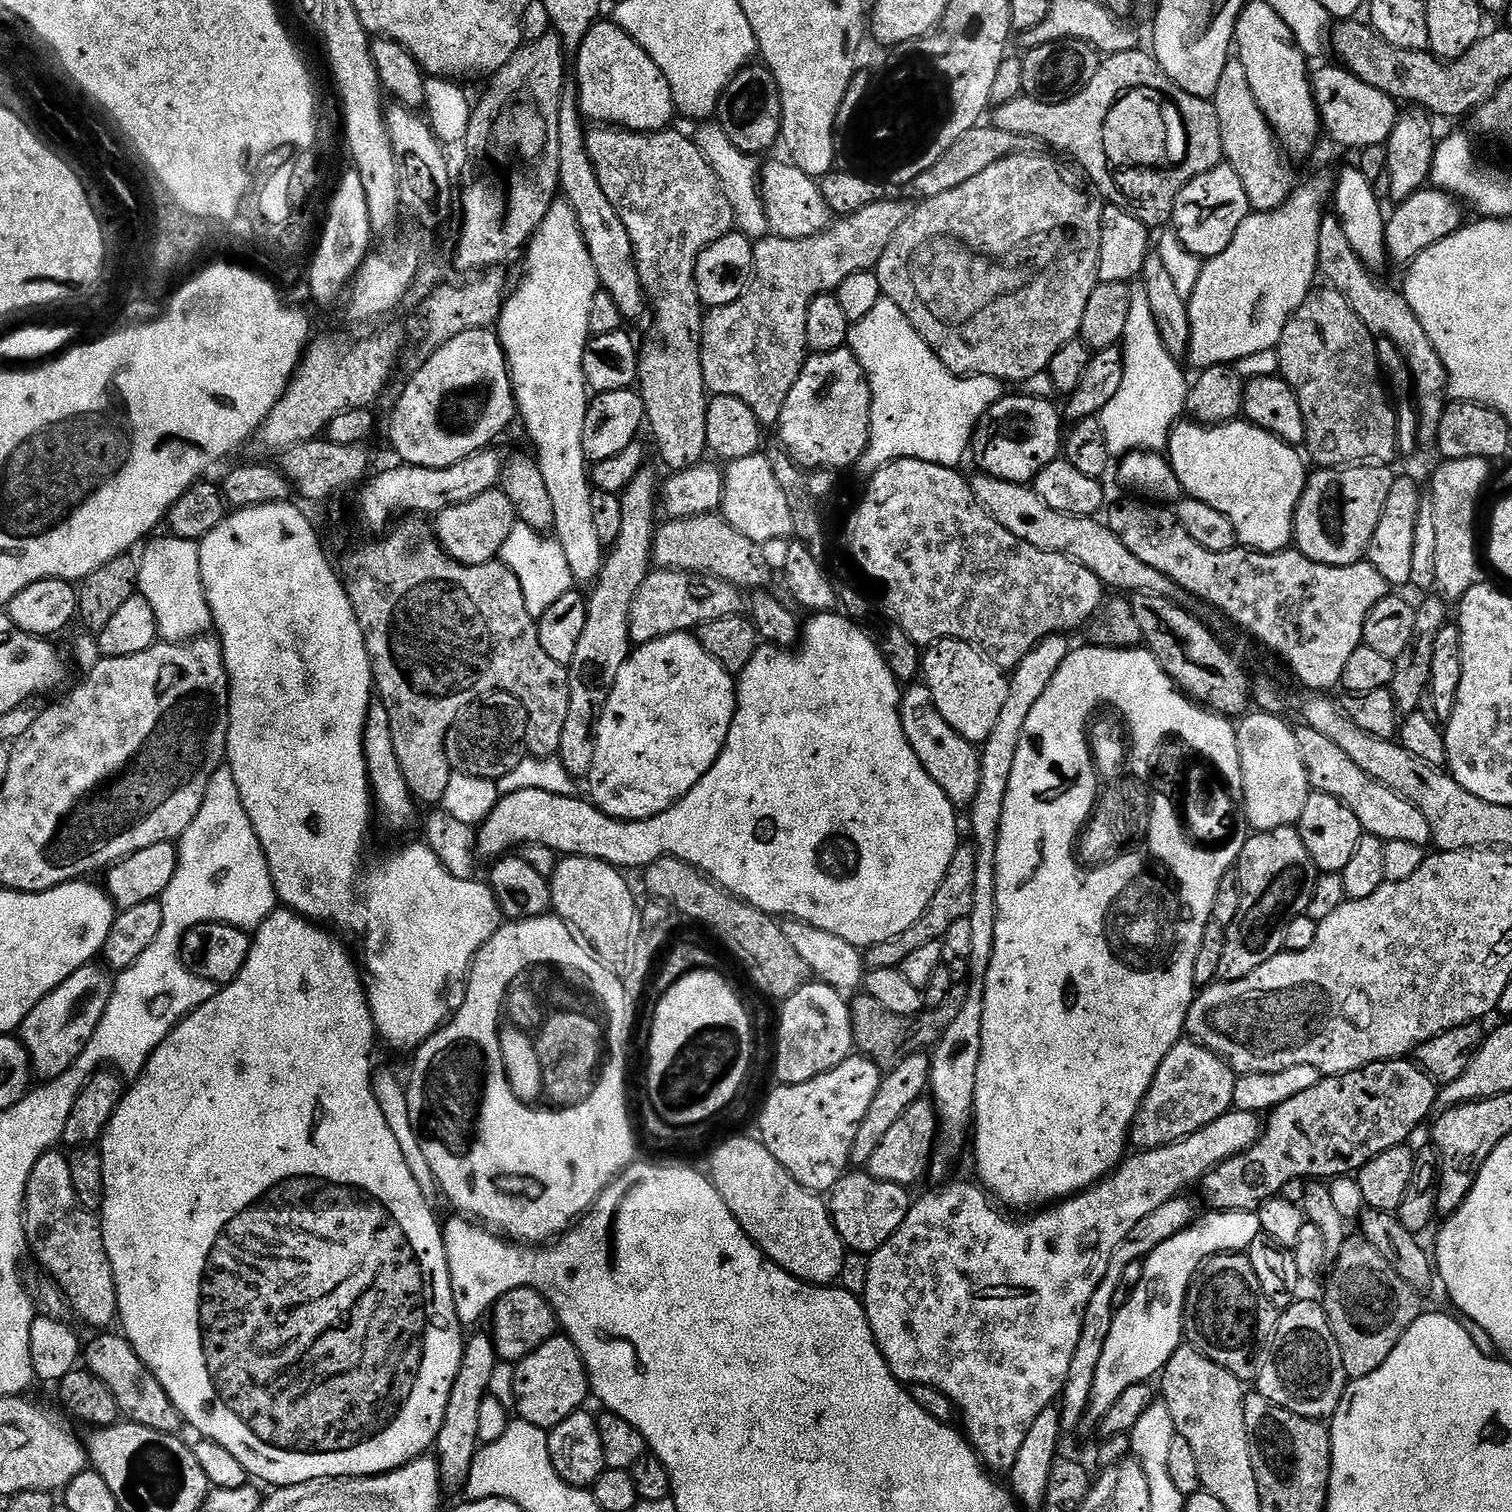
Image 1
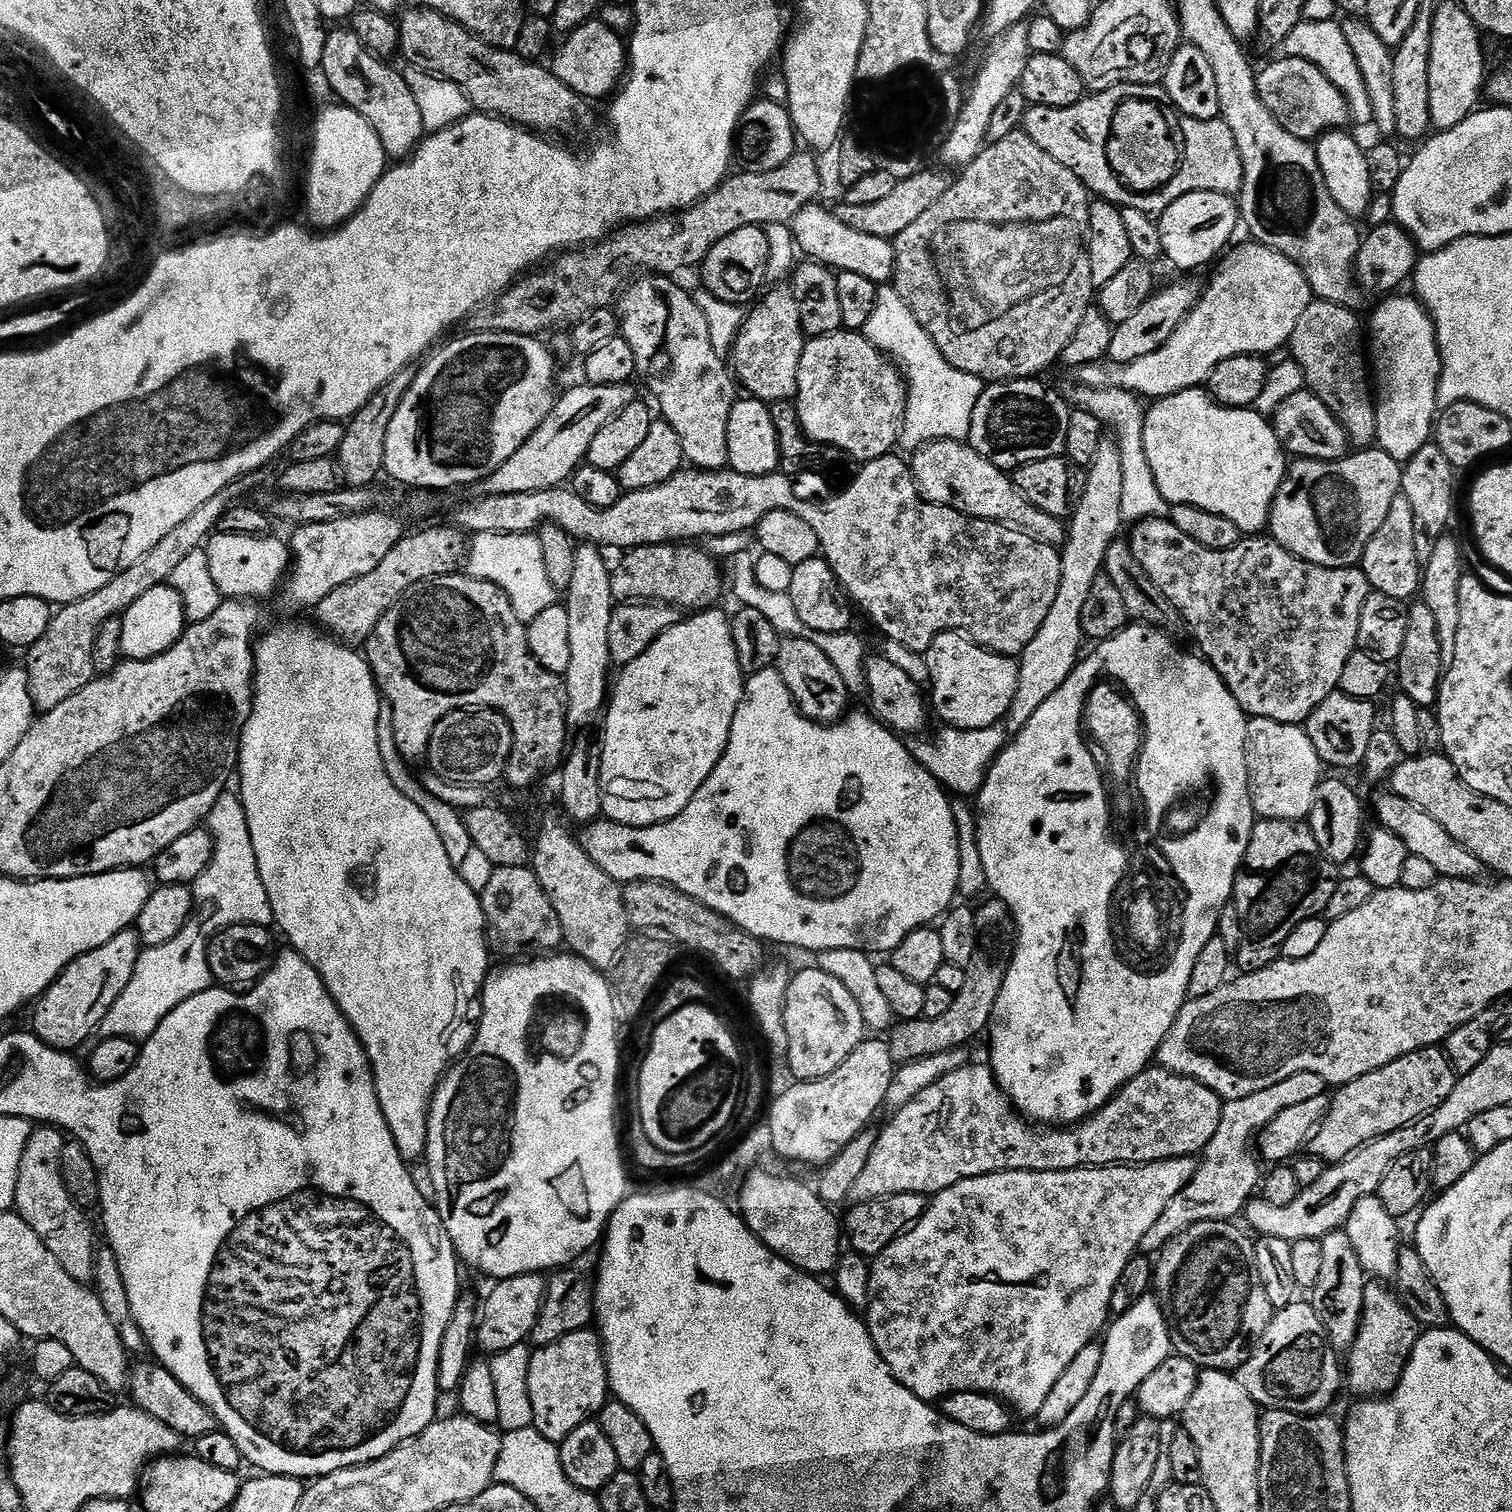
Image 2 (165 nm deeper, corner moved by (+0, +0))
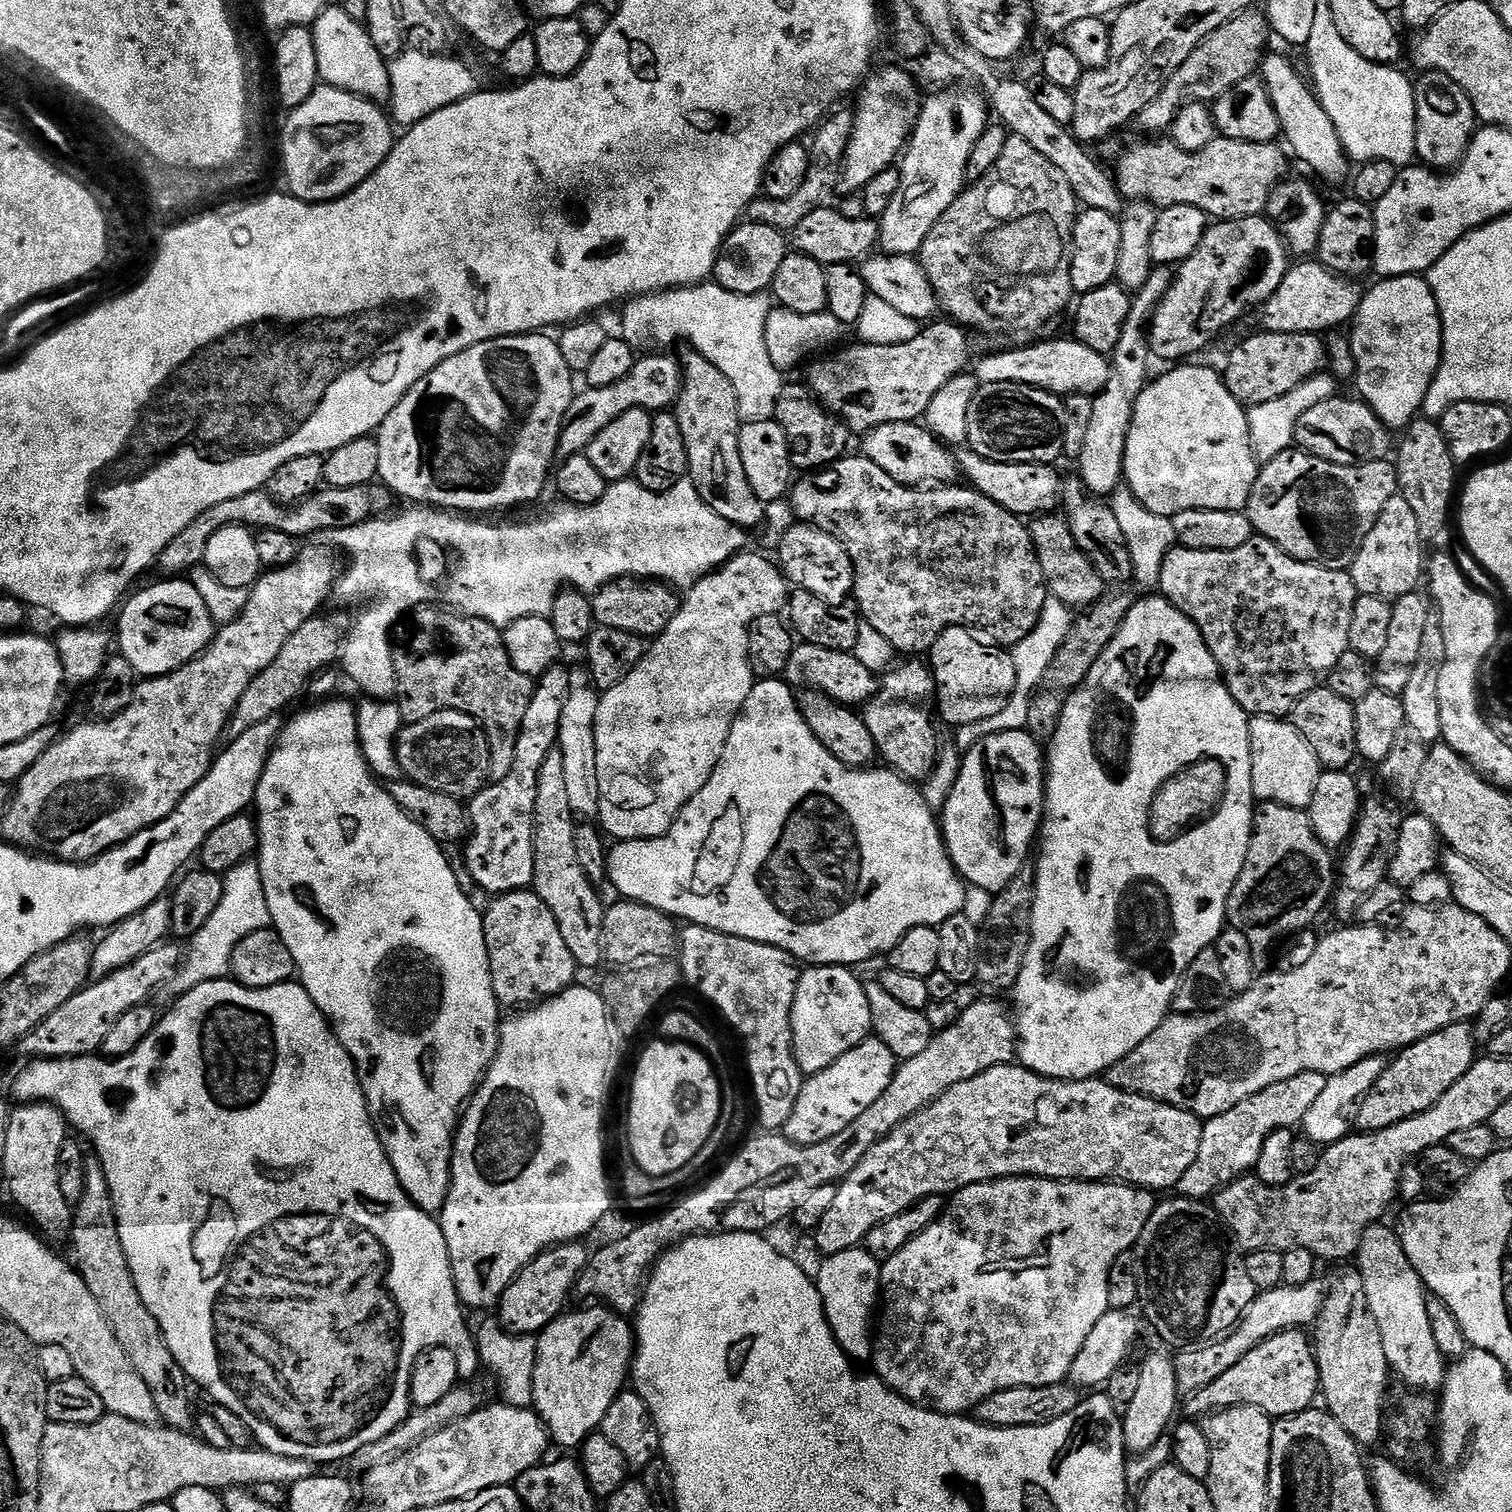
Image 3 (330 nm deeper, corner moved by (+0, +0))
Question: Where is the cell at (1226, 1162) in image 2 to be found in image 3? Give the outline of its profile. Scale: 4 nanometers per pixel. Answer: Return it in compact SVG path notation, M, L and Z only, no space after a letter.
M1303 1072L1294 1078L1286 1078L1286 1082L1266 1086L1266 1090L1246 1098L1246 1102L1238 1102L1238 1106L1234 1106L1234 1110L1226 1110L1226 1114L1211 1117L1204 1125L1198 1158L1194 1158L1194 1166L1182 1174L1175 1191L1185 1200L1204 1202L1215 1197L1227 1184L1249 1175L1255 1169L1258 1154L1262 1154L1262 1142L1266 1142L1274 1130L1295 1129L1303 1125L1306 1110L1314 1106L1327 1081L1328 1077L1317 1072Z

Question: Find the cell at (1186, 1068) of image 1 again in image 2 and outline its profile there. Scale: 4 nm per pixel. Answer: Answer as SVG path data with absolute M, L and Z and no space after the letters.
M969 1062L963 1064L958 1070L946 1074L946 1078L938 1078L938 1082L934 1082L934 1086L926 1086L926 1090L922 1090L922 1094L918 1094L918 1098L914 1098L914 1102L906 1102L906 1106L895 1109L891 1113L892 1121L884 1129L879 1129L876 1145L873 1152L870 1153L870 1159L867 1160L862 1174L856 1179L851 1199L855 1202L866 1202L867 1200L886 1198L894 1194L922 1194L931 1198L937 1192L946 1190L966 1178L974 1178L982 1174L994 1174L995 1172L1013 1172L1014 1170L1065 1172L1075 1168L1110 1168L1113 1164L1135 1166L1138 1164L1149 1164L1150 1162L1162 1162L1170 1158L1182 1158L1183 1156L1195 1157L1197 1154L1203 1153L1204 1147L1211 1142L1214 1134L1218 1134L1218 1122L1222 1118L1224 1106L1225 1101L1221 1100L1218 1094L1214 1094L1214 1090L1210 1090L1210 1086L1202 1086L1202 1082L1198 1082L1194 1078L1167 1072L1166 1069L1159 1066L1149 1066L1145 1068L1142 1074L1138 1074L1128 1083L1126 1087L1120 1089L1112 1099L1107 1100L1087 1120L1082 1120L1079 1124L1071 1126L1033 1126L1012 1107L1011 1100L1001 1090L1000 1083L996 1081L996 1076L992 1073L991 1067L987 1063L975 1064L975 1062Z

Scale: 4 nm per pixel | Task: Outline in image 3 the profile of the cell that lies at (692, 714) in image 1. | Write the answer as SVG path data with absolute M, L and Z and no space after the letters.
M745 550L739 556L727 560L720 568L701 578L693 588L687 589L680 612L672 619L670 626L666 626L666 630L651 641L650 647L638 662L638 666L634 666L634 670L630 670L630 674L626 674L626 678L622 678L622 682L618 682L618 686L607 689L601 695L594 726L594 738L598 750L598 790L600 791L598 824L609 837L613 836L611 838L613 841L653 840L666 835L672 829L677 814L688 805L690 798L694 798L694 794L698 794L698 790L702 790L702 786L706 786L710 774L714 774L714 770L722 758L722 750L726 750L732 723L740 715L742 706L754 683L752 663L748 657L748 627L758 618L774 616L781 611L780 584L782 585L782 573L779 567L774 566L773 561L771 564L768 560L759 560L752 550Z

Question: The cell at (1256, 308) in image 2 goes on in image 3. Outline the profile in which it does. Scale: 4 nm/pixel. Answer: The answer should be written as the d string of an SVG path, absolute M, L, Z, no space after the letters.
M1075 338L1044 340L1024 348L998 352L982 359L974 369L974 375L981 385L1020 384L1034 385L1059 396L1095 396L1109 381L1111 361L1096 350L1076 341Z

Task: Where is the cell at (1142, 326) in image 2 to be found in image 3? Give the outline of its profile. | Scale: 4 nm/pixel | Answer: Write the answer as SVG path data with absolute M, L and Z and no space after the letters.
M1263 215L1222 220L1206 230L1198 250L1175 269L1172 284L1148 321L1151 355L1168 362L1184 362L1212 344L1224 328L1240 319L1247 308L1263 305L1286 278L1290 249L1284 237Z

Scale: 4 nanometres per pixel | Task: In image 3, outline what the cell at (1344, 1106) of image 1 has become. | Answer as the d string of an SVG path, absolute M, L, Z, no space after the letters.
M1465 1022L1446 1026L1446 1030L1438 1030L1407 1048L1399 1049L1397 1060L1385 1067L1382 1078L1374 1082L1370 1094L1357 1108L1355 1127L1360 1132L1386 1130L1386 1126L1394 1126L1430 1110L1438 1098L1442 1098L1442 1094L1446 1094L1446 1090L1450 1090L1450 1086L1454 1086L1454 1082L1458 1082L1458 1078L1462 1078L1462 1074L1476 1063L1476 1047L1478 1041L1473 1025Z

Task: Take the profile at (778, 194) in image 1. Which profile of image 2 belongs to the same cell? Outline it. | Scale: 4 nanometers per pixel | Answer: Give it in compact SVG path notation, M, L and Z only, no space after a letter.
M813 202L803 210L790 223L795 247L804 252L809 261L824 264L836 272L853 272L862 274L862 278L870 278L877 286L884 286L896 274L896 249L893 241L874 238L874 234L862 234L850 226L846 226L835 211L819 208L819 203Z

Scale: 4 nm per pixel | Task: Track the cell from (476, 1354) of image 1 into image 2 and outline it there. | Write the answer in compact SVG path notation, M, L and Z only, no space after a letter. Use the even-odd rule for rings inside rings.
M527 1272L521 1276L511 1276L495 1281L491 1285L492 1293L485 1298L478 1312L478 1323L474 1333L474 1344L484 1354L495 1354L510 1347L525 1343L531 1337L538 1320L538 1314L544 1305L546 1280L543 1275ZM480 1347L480 1348L479 1348Z

